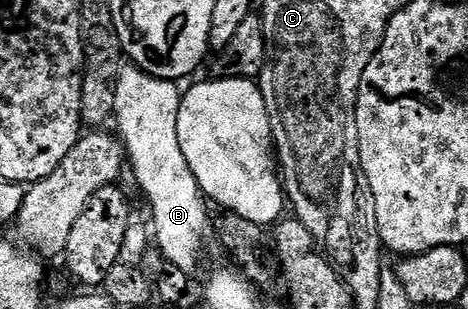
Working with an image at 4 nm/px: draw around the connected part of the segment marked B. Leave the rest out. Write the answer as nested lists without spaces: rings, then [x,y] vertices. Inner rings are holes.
[[[122,67],[115,83],[115,109],[113,120],[118,121],[117,136],[120,138],[128,158],[129,168],[134,168],[134,177],[146,195],[150,204],[150,213],[154,216],[152,237],[163,252],[169,264],[180,267],[180,271],[193,274],[198,260],[202,257],[202,244],[212,233],[212,221],[206,217],[207,198],[198,185],[196,175],[192,175],[192,167],[188,167],[188,159],[184,159],[184,151],[180,151],[180,135],[176,131],[176,123],[182,106],[182,93],[173,81],[165,81],[153,77],[137,67]]]

